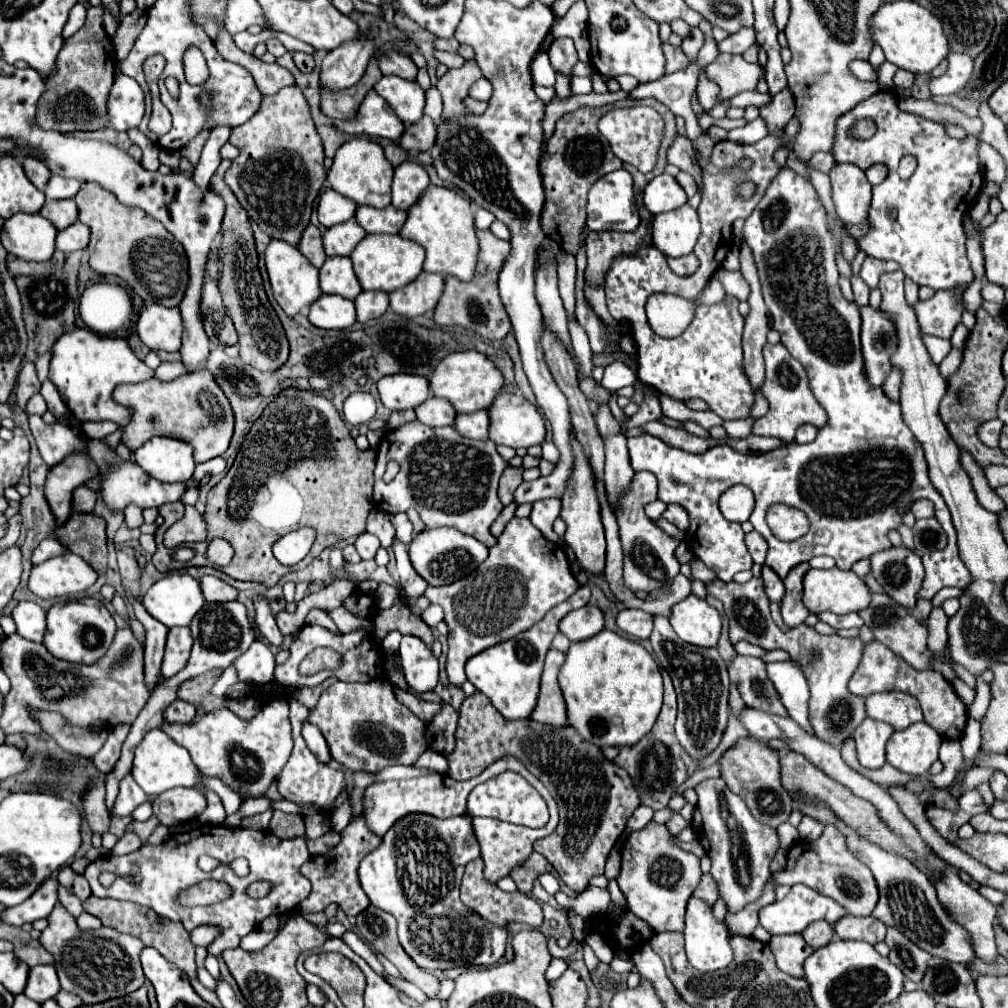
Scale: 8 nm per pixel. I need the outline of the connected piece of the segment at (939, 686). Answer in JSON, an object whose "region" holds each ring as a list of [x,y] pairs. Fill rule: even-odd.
{"region":[[[873,640],[865,646],[861,664],[857,666],[857,670],[849,682],[849,690],[857,696],[869,696],[873,692],[887,692],[887,690],[907,692],[919,700],[923,720],[929,726],[933,726],[941,734],[941,738],[959,740],[963,736],[963,730],[967,724],[967,708],[961,702],[961,698],[955,694],[953,686],[939,672],[913,670],[905,660],[901,660],[901,656],[897,656],[895,652],[891,652],[885,644],[881,644],[877,640]]]}

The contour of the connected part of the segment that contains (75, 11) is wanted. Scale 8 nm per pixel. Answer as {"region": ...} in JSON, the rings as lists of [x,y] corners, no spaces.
{"region":[[[77,2],[77,4],[71,8],[69,20],[67,20],[65,28],[63,28],[63,38],[73,36],[73,34],[85,24],[85,12],[87,12],[87,8],[85,8],[85,4],[81,4],[81,2]]]}

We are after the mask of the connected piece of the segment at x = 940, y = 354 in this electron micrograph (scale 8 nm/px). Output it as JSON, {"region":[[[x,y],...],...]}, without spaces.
{"region":[[[921,332],[921,340],[927,346],[927,352],[929,352],[933,364],[939,364],[951,350],[949,340],[941,340],[939,336],[923,336],[923,332]]]}

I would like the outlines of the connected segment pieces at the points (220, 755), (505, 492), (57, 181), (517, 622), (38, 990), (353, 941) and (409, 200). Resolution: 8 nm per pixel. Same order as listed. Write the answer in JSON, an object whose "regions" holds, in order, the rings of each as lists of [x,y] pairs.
{"regions":[[[[283,696],[273,698],[269,704],[265,704],[251,722],[241,722],[233,712],[221,708],[217,712],[209,712],[197,724],[165,722],[161,730],[167,732],[177,744],[189,750],[193,762],[203,774],[211,778],[221,778],[221,782],[237,790],[243,796],[243,800],[265,796],[273,780],[277,780],[277,772],[285,768],[293,750],[293,734],[289,728],[289,704]]],[[[509,466],[503,476],[501,476],[501,482],[499,482],[499,500],[503,504],[509,504],[513,502],[513,494],[517,490],[517,486],[523,482],[523,466],[515,468],[515,466]]],[[[51,176],[45,186],[47,200],[63,200],[73,198],[81,188],[79,180],[65,180],[65,176]]],[[[513,518],[497,538],[497,546],[489,548],[487,560],[481,562],[477,570],[453,584],[437,588],[429,586],[423,594],[431,604],[439,604],[445,612],[445,622],[449,626],[445,670],[449,682],[459,688],[467,680],[465,662],[471,656],[527,632],[577,588],[563,548],[545,540],[529,518]]],[[[45,964],[45,966],[33,966],[29,970],[29,980],[25,986],[25,996],[35,1000],[35,1002],[43,1002],[47,998],[53,998],[59,992],[59,980],[57,980],[57,972],[53,966]]],[[[347,930],[347,932],[343,934],[343,942],[345,942],[355,954],[359,954],[359,956],[361,956],[377,974],[381,974],[381,976],[385,974],[385,968],[383,968],[381,962],[375,958],[375,954],[371,952],[371,948],[369,948],[353,930]]],[[[403,162],[395,168],[393,176],[393,206],[399,210],[409,210],[429,186],[429,176],[417,162]]]]}

